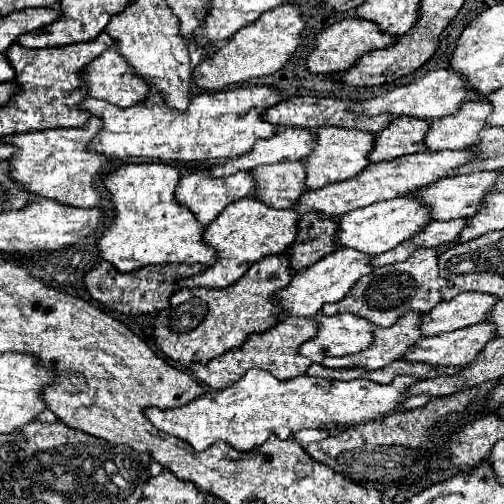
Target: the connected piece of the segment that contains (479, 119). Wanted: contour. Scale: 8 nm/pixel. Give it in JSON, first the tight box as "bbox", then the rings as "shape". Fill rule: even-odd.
{"bbox":[425,103,491,151],"shape":[[[463,103],[455,115],[433,119],[425,137],[427,149],[441,151],[475,147],[479,143],[479,131],[487,127],[487,115],[491,115],[491,103]]]}

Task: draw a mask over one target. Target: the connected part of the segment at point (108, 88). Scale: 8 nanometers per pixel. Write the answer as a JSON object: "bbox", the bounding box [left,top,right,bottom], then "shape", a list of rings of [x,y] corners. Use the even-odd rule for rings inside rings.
{"bbox":[85,49,151,107],"shape":[[[107,49],[89,63],[85,79],[89,83],[89,97],[103,99],[119,107],[141,103],[141,99],[151,91],[151,85],[143,77],[135,75],[133,67],[117,49]]]}

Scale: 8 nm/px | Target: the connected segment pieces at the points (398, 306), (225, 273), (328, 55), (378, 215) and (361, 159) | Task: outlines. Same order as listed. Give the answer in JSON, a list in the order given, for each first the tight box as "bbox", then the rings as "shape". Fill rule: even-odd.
[{"bbox":[321,249,447,327],"shape":[[[417,249],[407,261],[393,263],[383,269],[375,269],[355,283],[351,295],[337,303],[323,305],[321,315],[339,315],[353,313],[365,319],[371,319],[379,327],[391,327],[399,321],[401,315],[409,311],[431,311],[441,301],[441,287],[447,285],[447,279],[439,277],[437,267],[437,251],[435,249]]]},{"bbox":[179,197,299,287],"shape":[[[243,197],[235,203],[229,203],[223,213],[207,225],[207,231],[203,239],[217,247],[217,263],[209,267],[205,273],[181,279],[179,287],[227,287],[235,283],[241,275],[247,273],[247,269],[263,259],[265,255],[271,253],[283,253],[293,241],[295,241],[295,231],[297,231],[299,215],[295,211],[287,209],[273,209],[267,207],[263,201],[255,197]]]},{"bbox":[307,17,397,75],"shape":[[[359,17],[341,19],[317,35],[317,43],[315,43],[315,49],[307,57],[307,65],[309,65],[309,71],[313,71],[313,73],[329,73],[329,75],[343,73],[343,71],[351,69],[363,55],[389,47],[395,43],[395,39],[397,37],[387,35],[385,31],[379,29],[379,25],[375,25],[367,19],[359,19]]]},{"bbox":[337,197,431,255],"shape":[[[395,197],[383,203],[373,203],[371,207],[361,207],[359,211],[349,211],[347,215],[339,217],[339,233],[337,233],[337,243],[341,247],[353,247],[357,251],[363,253],[371,253],[371,255],[379,255],[385,253],[393,247],[397,247],[399,243],[411,239],[413,235],[417,235],[419,231],[423,231],[423,227],[427,227],[427,223],[431,223],[431,209],[425,207],[423,199],[419,197]]]},{"bbox":[307,127,375,189],"shape":[[[319,127],[315,129],[319,145],[307,157],[307,189],[321,189],[331,183],[347,181],[367,165],[371,165],[369,155],[375,147],[375,133],[359,131],[359,129],[345,129],[345,127]]]}]

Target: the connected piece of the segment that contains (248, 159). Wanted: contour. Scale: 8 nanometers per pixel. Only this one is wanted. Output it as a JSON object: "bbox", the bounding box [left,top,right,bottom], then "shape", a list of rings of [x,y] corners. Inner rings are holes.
{"bbox":[211,127,315,177],"shape":[[[287,127],[287,129],[281,129],[271,139],[257,141],[251,153],[227,159],[225,163],[217,163],[211,173],[217,177],[227,177],[237,171],[251,171],[267,163],[279,163],[287,159],[289,161],[305,159],[311,153],[311,147],[315,147],[313,131],[307,131],[303,127]]]}

